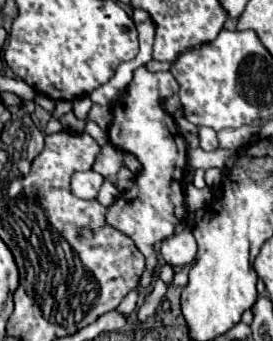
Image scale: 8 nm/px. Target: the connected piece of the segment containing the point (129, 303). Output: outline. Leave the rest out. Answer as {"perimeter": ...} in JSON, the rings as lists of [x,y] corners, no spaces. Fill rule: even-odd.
{"perimeter":[[[135,287],[135,291],[131,291],[131,293],[123,299],[123,303],[117,307],[117,311],[121,311],[123,315],[129,315],[131,311],[135,311],[137,299],[139,299],[139,287]]]}

